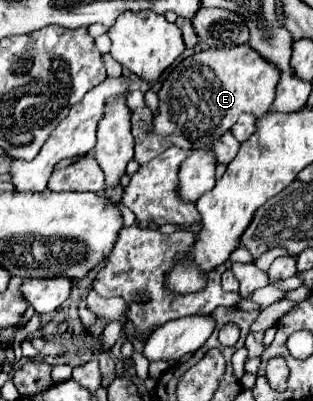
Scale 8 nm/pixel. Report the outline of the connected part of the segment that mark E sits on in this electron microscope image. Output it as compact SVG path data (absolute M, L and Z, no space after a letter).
M250 45L230 49L206 49L186 57L164 81L158 97L160 111L154 117L154 133L184 135L188 141L210 145L232 129L242 113L262 117L270 111L280 81L280 69L256 53Z

